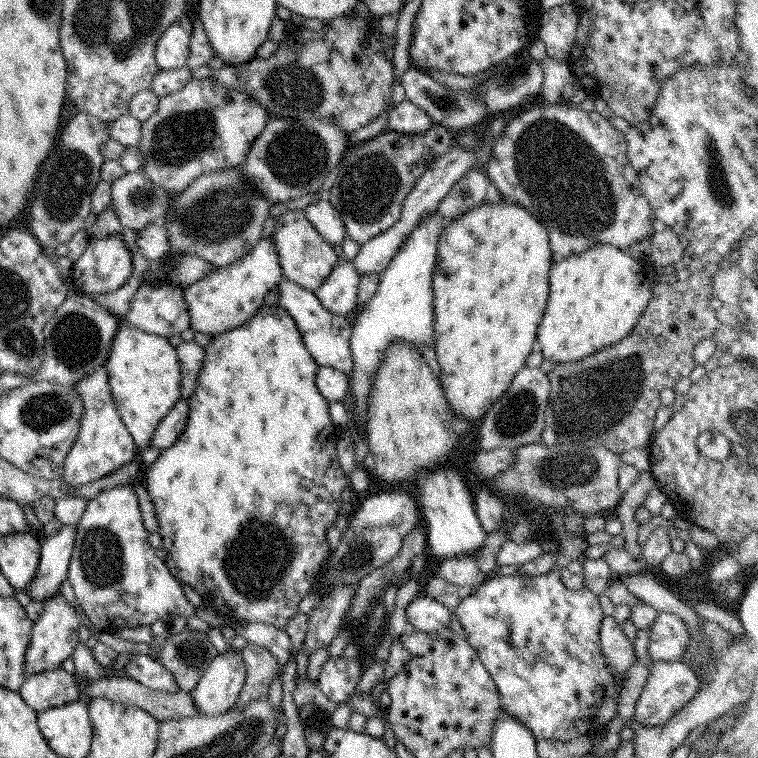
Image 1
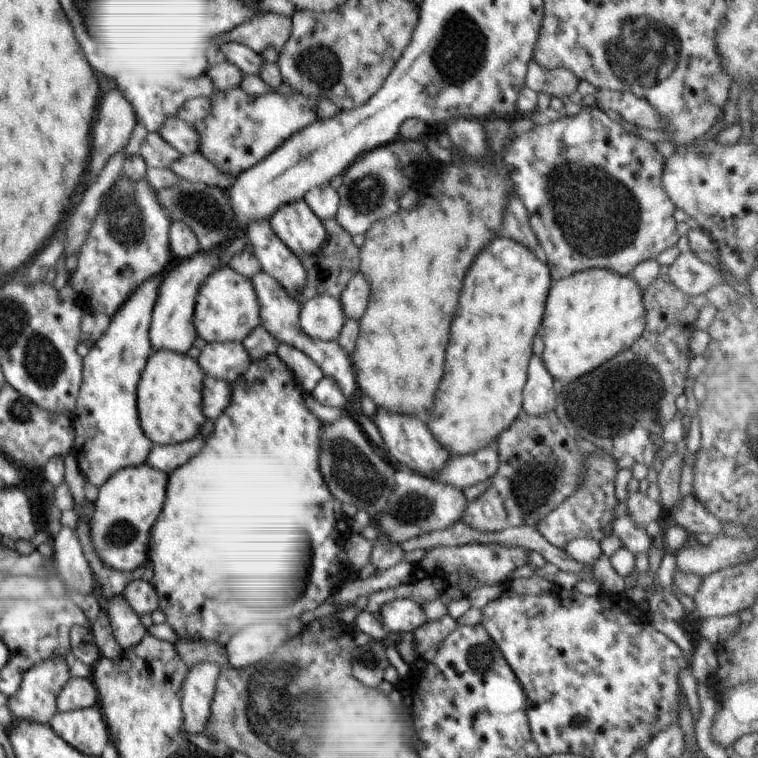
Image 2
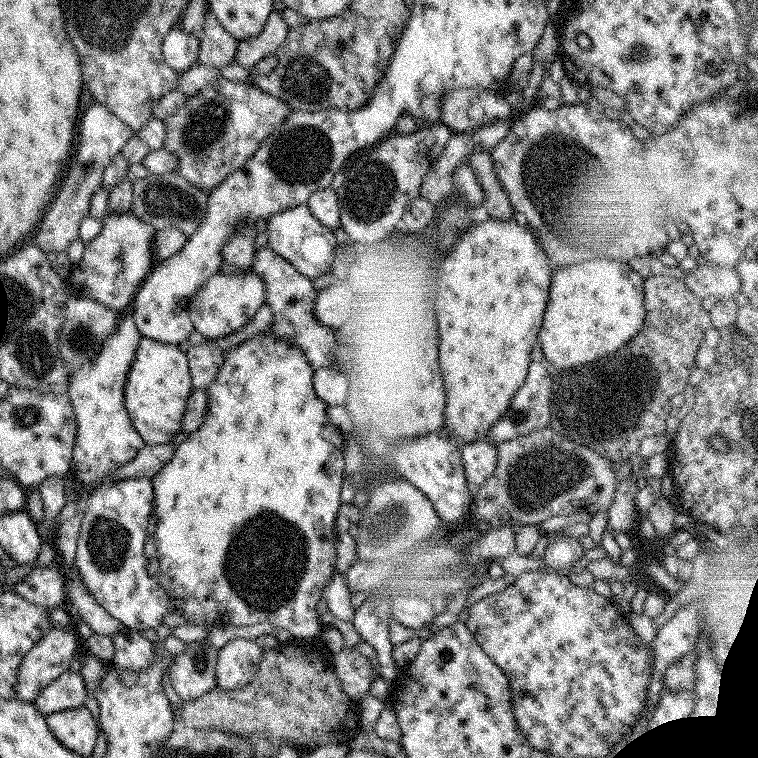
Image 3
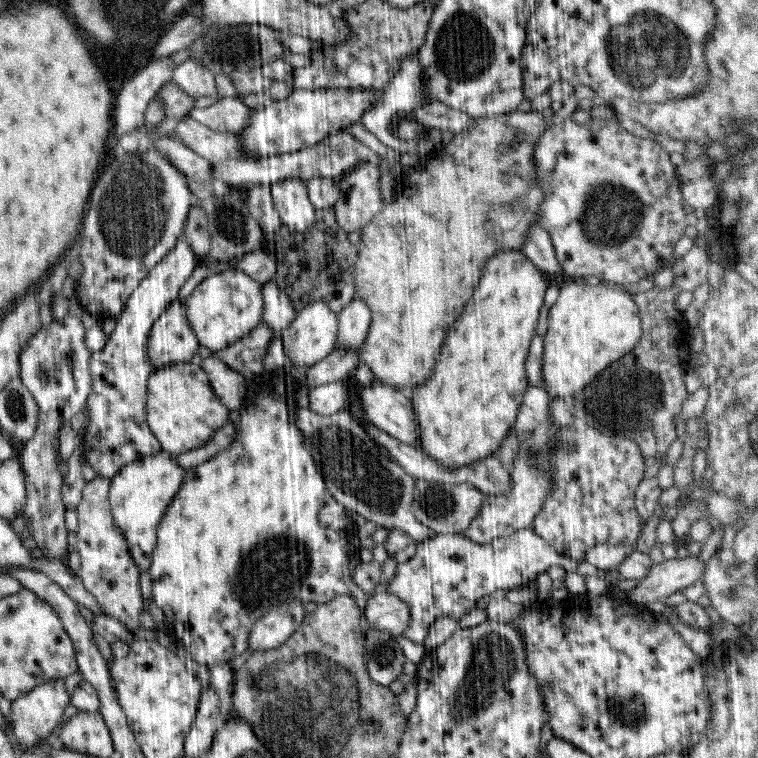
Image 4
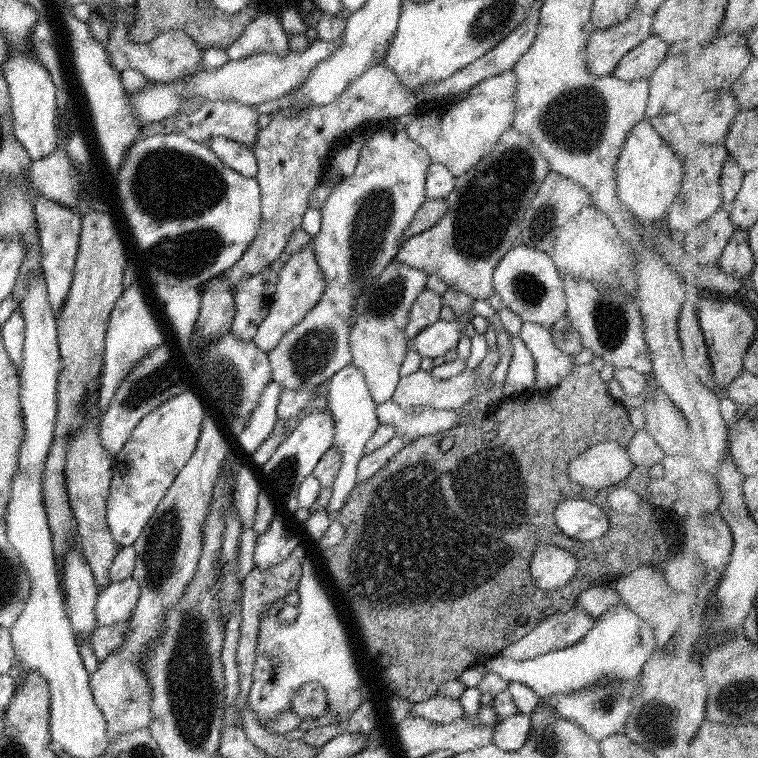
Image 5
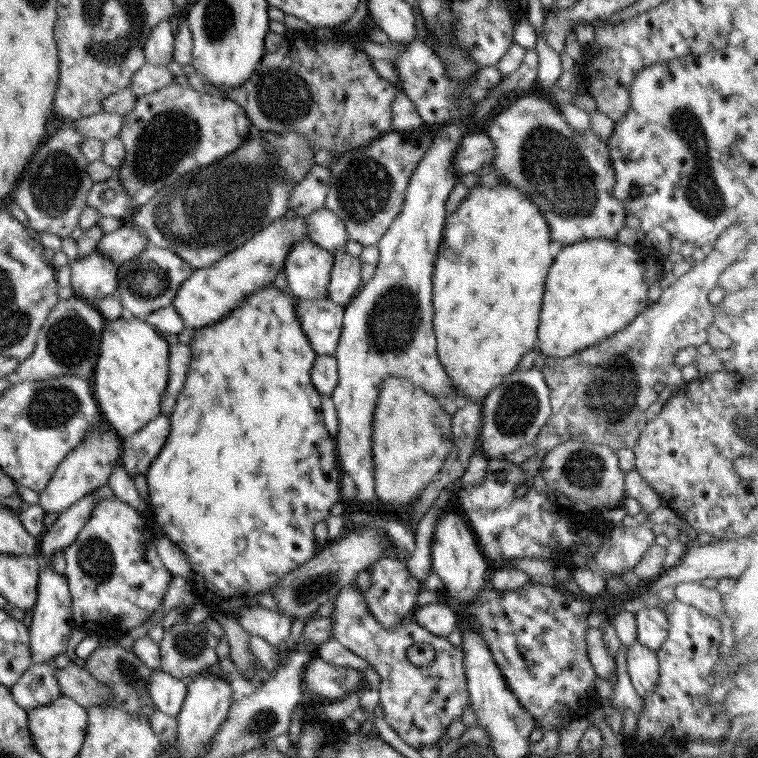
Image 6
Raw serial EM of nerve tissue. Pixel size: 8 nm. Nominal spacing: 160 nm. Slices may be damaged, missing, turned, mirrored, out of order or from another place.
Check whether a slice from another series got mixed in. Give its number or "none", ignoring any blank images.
5

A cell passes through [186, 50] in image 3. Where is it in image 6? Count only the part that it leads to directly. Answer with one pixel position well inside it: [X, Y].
[159, 50]

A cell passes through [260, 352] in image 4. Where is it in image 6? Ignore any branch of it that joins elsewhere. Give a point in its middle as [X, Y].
[180, 361]

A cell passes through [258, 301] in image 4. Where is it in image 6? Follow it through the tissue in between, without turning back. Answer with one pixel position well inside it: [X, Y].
[212, 293]

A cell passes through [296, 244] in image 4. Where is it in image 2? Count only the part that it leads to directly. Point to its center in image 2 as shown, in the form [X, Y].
[329, 271]

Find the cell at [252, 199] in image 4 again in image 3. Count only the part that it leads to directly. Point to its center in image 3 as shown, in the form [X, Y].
[291, 295]

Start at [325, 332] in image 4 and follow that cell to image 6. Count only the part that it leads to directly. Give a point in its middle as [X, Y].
[346, 280]

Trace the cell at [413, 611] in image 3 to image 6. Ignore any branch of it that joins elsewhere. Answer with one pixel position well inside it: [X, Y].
[438, 618]

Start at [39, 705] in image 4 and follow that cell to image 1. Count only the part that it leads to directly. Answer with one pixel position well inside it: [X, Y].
[54, 638]

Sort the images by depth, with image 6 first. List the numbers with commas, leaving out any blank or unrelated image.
6, 1, 3, 2, 4

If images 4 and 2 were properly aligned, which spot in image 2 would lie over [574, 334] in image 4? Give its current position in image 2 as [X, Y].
[574, 334]

